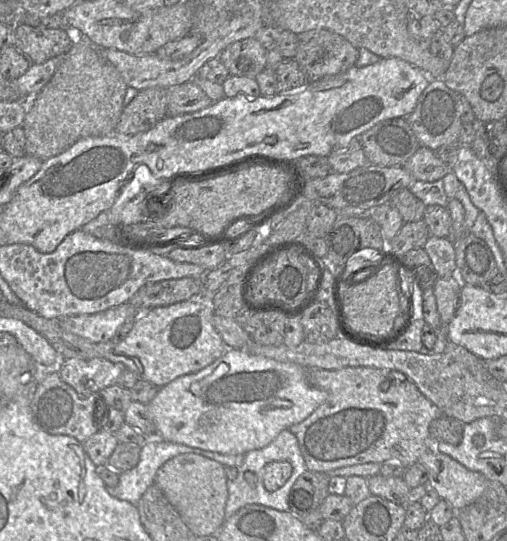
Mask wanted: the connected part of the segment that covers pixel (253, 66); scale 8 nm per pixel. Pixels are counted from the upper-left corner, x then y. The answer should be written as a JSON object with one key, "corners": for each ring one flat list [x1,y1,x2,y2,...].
{"corners":[[250,37,227,46,218,56,230,75,255,78,266,66,267,48]]}

